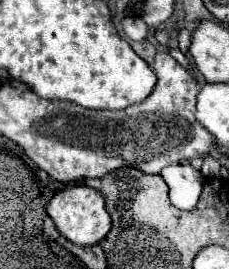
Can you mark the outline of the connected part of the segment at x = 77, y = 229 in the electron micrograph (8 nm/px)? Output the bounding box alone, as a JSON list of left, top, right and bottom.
[46,185,112,245]

